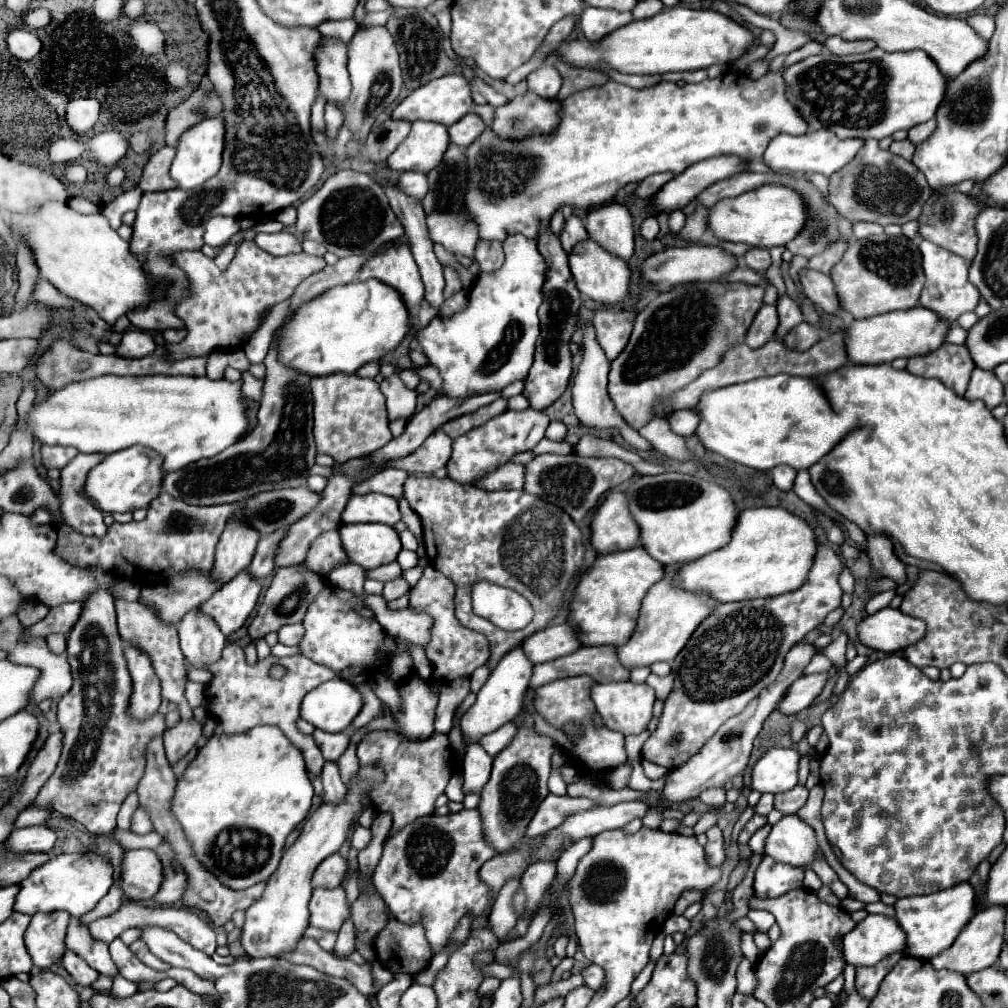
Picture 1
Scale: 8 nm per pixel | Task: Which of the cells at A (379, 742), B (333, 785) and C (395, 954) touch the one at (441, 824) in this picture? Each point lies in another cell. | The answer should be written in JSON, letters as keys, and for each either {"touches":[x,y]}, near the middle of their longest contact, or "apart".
{"A":{"touches":[410,823]},"B":"apart","C":{"touches":[414,922]}}

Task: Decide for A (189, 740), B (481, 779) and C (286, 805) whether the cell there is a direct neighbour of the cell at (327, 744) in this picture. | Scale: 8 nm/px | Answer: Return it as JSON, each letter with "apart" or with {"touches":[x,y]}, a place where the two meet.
{"A":"apart","B":"apart","C":"apart"}

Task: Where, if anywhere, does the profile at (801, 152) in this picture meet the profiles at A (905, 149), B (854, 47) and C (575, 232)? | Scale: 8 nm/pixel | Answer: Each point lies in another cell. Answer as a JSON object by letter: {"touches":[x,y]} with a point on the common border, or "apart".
{"A":"apart","B":"apart","C":"apart"}

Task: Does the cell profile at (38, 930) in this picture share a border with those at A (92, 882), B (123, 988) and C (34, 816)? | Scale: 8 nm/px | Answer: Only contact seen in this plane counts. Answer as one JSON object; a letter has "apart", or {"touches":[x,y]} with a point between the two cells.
{"A":{"touches":[54,911]},"B":"apart","C":"apart"}

